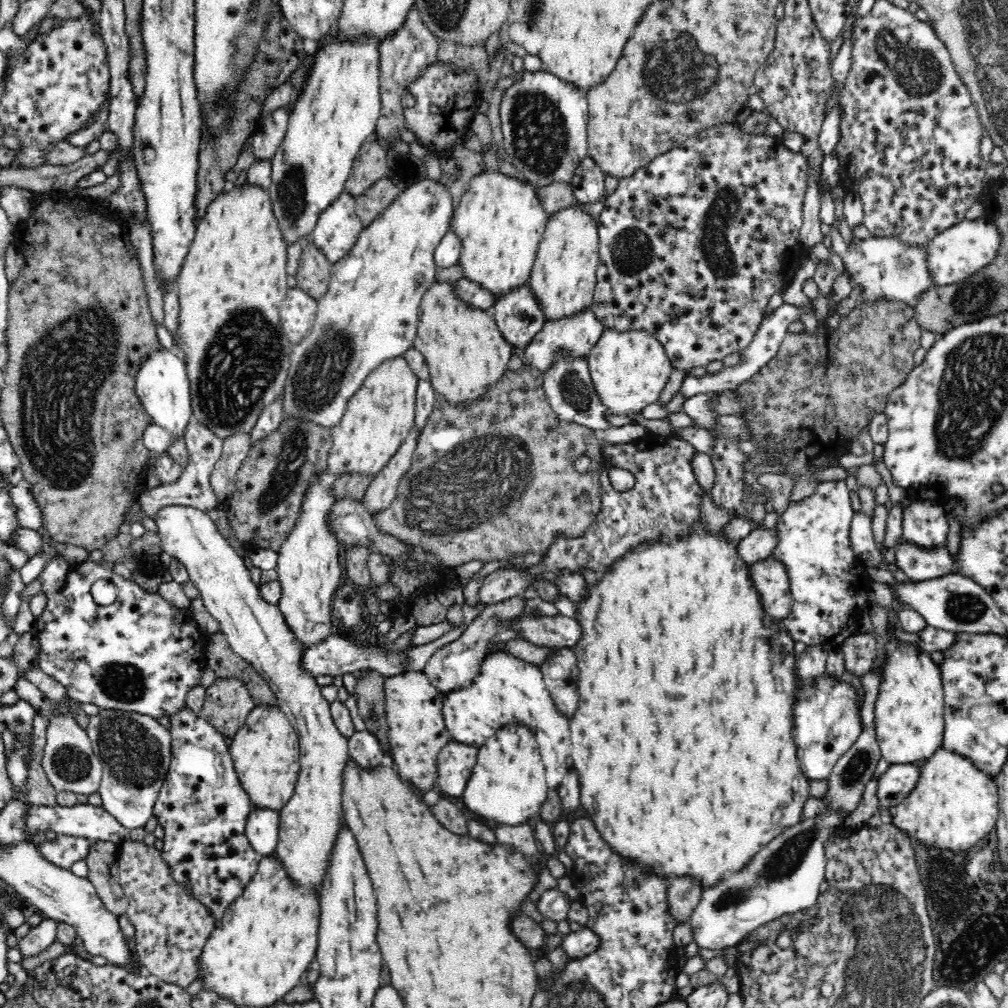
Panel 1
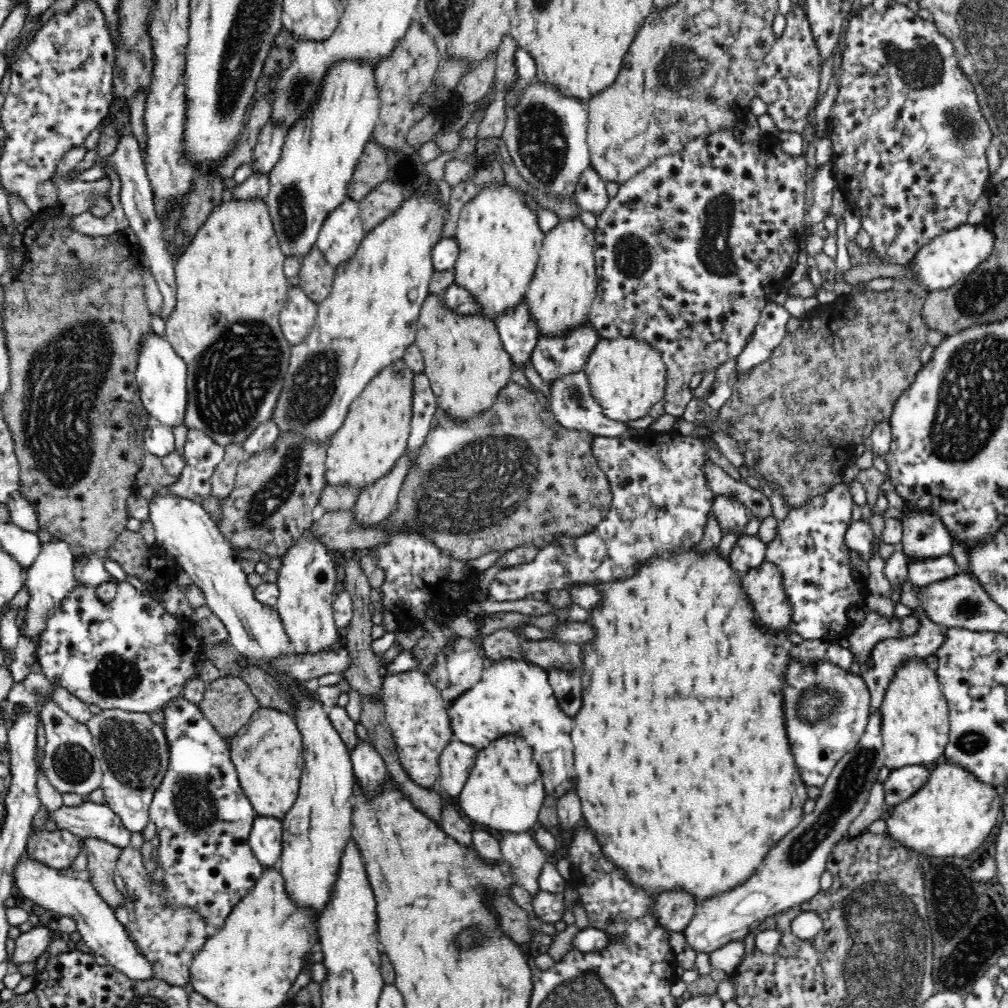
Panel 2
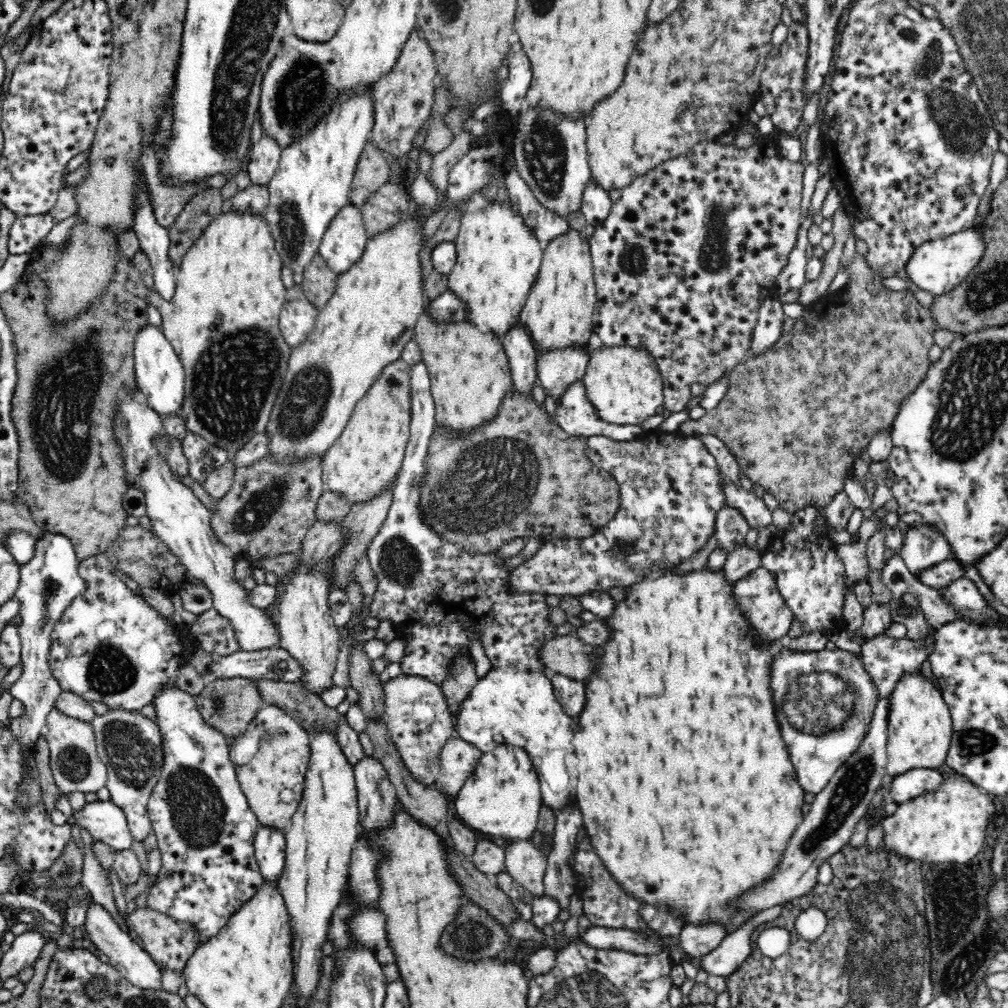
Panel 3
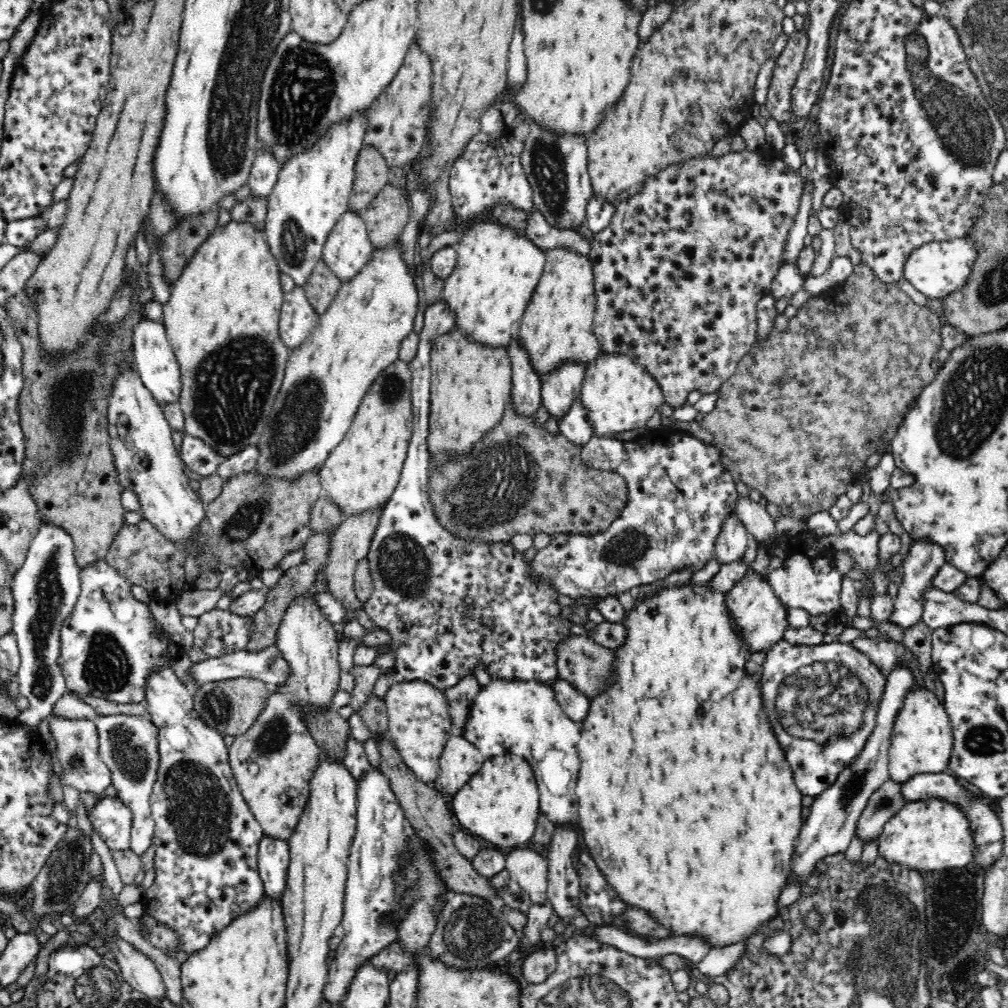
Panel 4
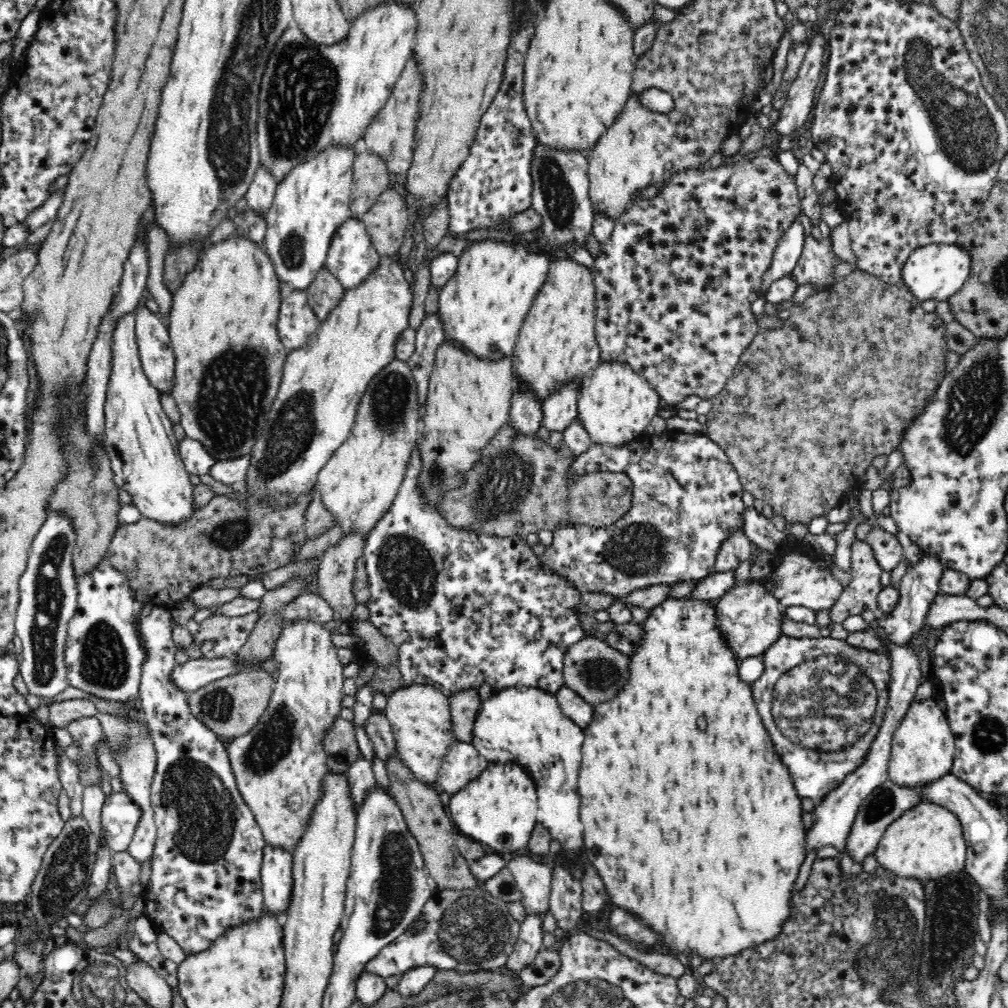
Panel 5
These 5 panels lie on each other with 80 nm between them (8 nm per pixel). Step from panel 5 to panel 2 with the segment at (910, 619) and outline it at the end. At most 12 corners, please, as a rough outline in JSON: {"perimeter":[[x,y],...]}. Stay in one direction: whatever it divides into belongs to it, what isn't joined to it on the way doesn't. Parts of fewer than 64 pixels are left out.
{"perimeter":[[905,510],[900,549],[910,559],[951,555],[933,510]]}

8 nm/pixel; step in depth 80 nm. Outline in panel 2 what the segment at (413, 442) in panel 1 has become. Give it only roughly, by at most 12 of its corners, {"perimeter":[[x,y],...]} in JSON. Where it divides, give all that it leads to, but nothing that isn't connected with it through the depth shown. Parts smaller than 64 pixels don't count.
{"perimeter":[[408,448],[382,479],[367,485],[355,518],[377,526],[393,512],[412,466]]}

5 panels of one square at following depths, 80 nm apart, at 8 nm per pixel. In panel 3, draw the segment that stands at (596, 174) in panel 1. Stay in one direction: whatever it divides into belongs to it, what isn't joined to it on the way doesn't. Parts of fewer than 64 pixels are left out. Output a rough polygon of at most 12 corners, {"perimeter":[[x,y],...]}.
{"perimeter":[[593,178],[582,188],[580,206],[596,227],[610,215],[612,200]]}

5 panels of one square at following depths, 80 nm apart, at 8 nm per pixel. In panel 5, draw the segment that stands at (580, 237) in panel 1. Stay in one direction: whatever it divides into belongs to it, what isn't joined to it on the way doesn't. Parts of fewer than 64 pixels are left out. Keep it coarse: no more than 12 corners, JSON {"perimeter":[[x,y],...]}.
{"perimeter":[[548,254],[511,354],[540,401],[601,362],[593,273]]}

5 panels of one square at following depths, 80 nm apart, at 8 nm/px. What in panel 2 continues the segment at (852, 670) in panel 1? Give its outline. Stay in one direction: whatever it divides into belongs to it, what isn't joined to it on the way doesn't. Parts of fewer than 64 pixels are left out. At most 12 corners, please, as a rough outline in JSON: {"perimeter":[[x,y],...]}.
{"perimeter":[[866,613],[847,638],[852,660],[866,663],[873,646],[901,639],[899,618]]}

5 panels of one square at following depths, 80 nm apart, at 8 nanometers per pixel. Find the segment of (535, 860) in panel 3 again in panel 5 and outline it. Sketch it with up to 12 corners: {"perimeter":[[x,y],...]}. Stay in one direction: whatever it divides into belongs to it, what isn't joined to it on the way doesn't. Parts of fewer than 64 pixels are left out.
{"perimeter":[[529,853],[506,867],[527,913],[549,910],[552,869]]}

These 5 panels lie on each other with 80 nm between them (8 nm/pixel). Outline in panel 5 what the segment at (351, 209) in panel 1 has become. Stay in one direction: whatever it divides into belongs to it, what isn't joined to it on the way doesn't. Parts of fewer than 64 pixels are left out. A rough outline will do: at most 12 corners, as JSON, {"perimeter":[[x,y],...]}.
{"perimeter":[[346,219],[330,240],[325,267],[354,288],[381,255],[365,224]]}

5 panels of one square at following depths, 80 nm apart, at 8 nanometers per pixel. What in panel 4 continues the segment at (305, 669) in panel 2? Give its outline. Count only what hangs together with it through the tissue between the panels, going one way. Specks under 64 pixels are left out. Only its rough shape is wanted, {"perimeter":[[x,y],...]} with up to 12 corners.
{"perimeter":[[275,645],[194,663],[197,684],[252,678],[283,685],[291,668]]}

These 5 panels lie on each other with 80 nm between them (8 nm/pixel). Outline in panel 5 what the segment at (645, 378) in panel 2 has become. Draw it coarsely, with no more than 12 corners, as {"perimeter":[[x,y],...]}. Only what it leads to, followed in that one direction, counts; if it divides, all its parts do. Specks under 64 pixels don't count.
{"perimeter":[[621,360],[582,376],[578,415],[592,443],[645,435],[658,391]]}

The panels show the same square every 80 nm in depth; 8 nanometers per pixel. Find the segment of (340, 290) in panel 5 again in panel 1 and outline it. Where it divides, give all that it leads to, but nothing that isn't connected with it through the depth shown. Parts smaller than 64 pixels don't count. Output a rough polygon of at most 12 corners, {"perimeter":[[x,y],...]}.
{"perimeter":[[306,240],[297,286],[317,301],[326,294],[333,263]]}

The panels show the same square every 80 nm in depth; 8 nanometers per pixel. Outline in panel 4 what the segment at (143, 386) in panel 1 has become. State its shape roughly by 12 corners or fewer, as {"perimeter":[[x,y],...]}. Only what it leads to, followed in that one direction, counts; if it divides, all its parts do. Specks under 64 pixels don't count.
{"perimeter":[[162,322],[133,330],[134,369],[160,407],[179,402],[181,370]]}

